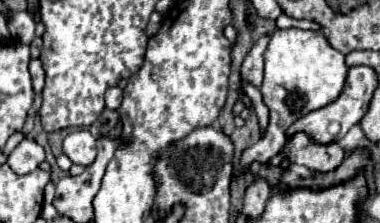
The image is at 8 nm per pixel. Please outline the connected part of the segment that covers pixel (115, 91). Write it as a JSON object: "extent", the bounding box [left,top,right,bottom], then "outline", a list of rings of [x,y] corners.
{"extent":[105,87,123,109],"outline":[[[109,87],[109,89],[107,89],[107,93],[105,93],[105,105],[107,105],[109,109],[119,109],[121,99],[123,99],[121,87]]]}

